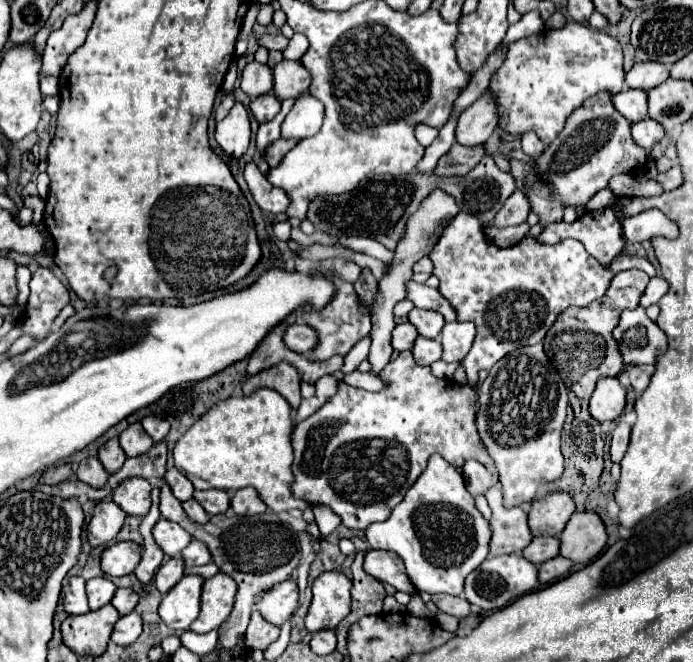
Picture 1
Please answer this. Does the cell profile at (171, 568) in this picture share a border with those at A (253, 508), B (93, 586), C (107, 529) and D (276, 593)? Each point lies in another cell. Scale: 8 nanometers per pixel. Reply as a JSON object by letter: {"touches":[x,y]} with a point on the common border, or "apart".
{"A":"apart","B":"apart","C":"apart","D":"apart"}

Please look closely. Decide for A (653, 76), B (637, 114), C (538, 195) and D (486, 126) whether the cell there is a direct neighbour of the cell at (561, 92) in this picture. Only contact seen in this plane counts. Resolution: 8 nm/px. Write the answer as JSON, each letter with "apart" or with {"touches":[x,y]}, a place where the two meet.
{"A":{"touches":[624,79]},"B":{"touches":[618,92]},"C":{"touches":[574,110]},"D":{"touches":[496,104]}}

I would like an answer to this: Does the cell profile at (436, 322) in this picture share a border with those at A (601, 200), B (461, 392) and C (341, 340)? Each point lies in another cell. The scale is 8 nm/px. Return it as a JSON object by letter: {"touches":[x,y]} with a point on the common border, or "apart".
{"A":"apart","B":"apart","C":"apart"}

